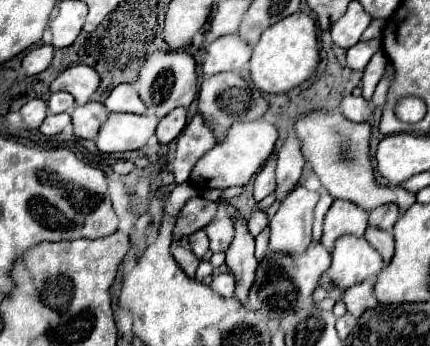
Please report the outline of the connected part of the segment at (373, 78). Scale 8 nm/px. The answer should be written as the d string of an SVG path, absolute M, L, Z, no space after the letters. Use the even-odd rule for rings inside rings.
M380 48L380 50L372 56L372 60L368 62L368 66L366 66L366 70L364 70L364 78L362 78L362 86L364 86L364 88L362 88L362 90L364 90L364 98L366 98L366 100L372 100L374 88L376 88L378 80L382 78L386 66L388 66L388 58L386 58L384 50Z

